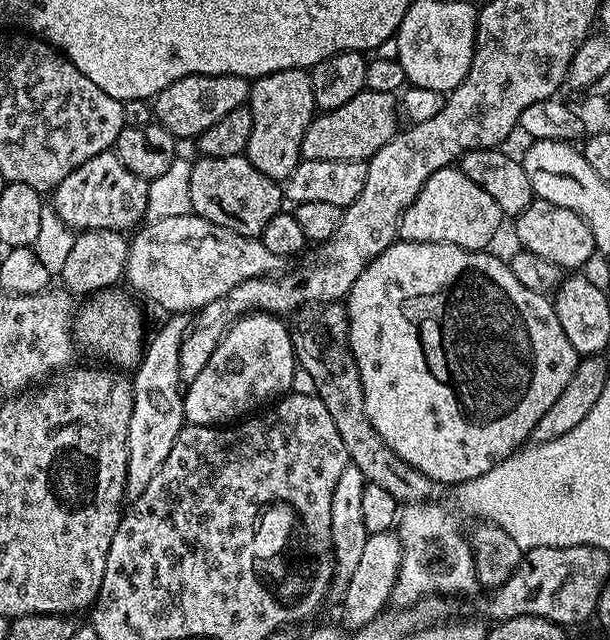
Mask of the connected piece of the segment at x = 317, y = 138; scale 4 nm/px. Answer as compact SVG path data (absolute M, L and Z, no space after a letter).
M365 89L353 96L353 100L341 104L341 108L316 113L309 128L305 128L305 136L301 140L302 161L370 160L381 148L385 148L385 144L389 144L389 140L395 138L400 126L401 114L397 109L396 95Z

